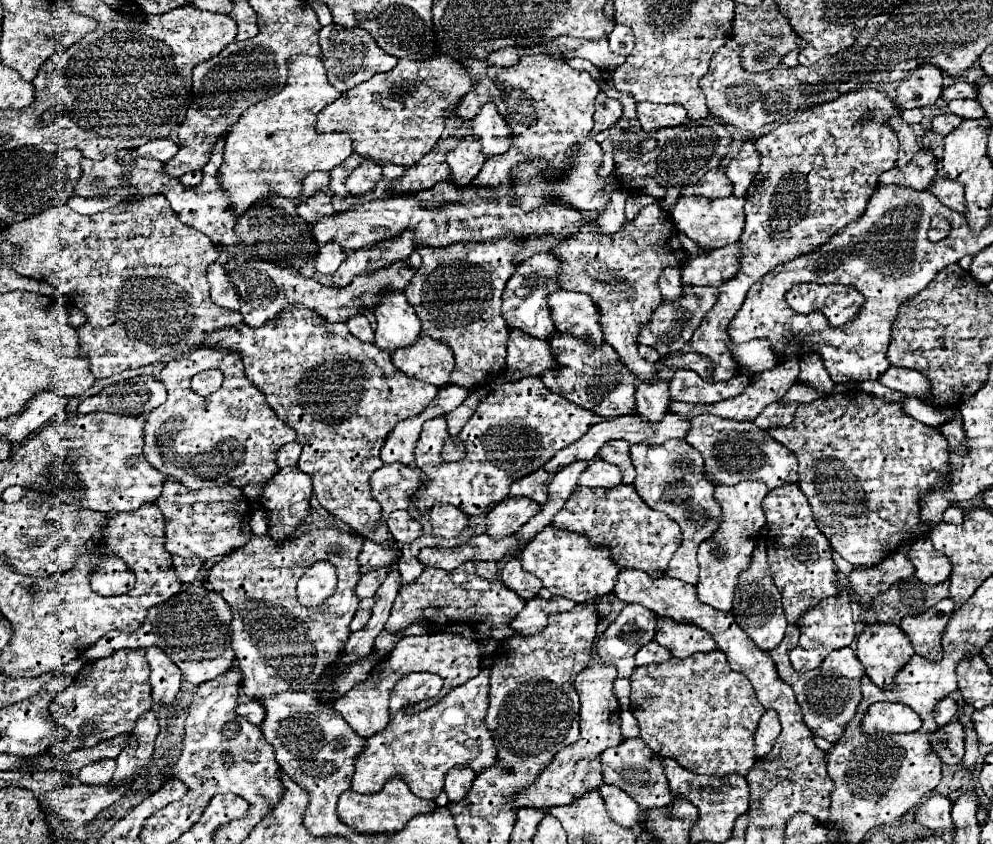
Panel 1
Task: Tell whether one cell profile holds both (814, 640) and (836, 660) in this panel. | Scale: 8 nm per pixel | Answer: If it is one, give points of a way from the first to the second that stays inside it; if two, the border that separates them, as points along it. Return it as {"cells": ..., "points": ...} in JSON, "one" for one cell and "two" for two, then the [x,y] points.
{"cells":"two","points":[[807,671],[818,669],[819,665],[824,663],[824,660],[826,660],[827,655],[831,651],[849,646]]}

